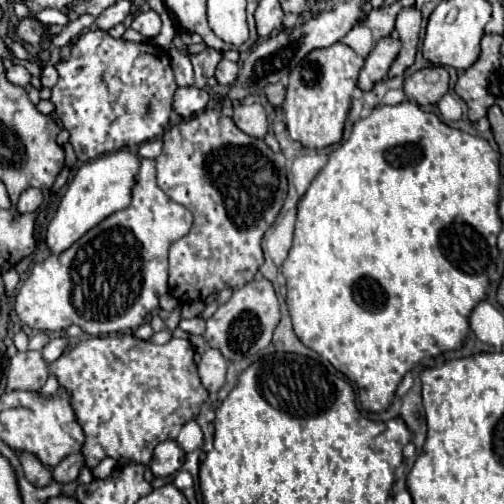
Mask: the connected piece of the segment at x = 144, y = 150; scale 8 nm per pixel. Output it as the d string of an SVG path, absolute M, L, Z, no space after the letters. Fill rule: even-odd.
M150 140L150 142L144 142L140 148L138 148L138 158L156 158L158 154L162 152L162 142L160 140Z

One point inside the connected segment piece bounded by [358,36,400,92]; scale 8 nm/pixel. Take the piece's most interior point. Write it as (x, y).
(378, 63)

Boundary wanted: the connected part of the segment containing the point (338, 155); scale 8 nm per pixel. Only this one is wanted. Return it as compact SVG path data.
M402 102L396 106L376 106L368 118L354 122L352 136L348 142L330 152L326 166L312 180L310 188L298 202L294 244L288 258L282 264L282 274L286 276L286 304L290 310L292 326L296 336L304 346L326 358L336 370L340 370L348 380L358 386L360 404L364 410L382 412L390 406L396 386L402 376L412 370L424 357L436 357L446 350L462 348L464 338L470 330L468 316L470 310L484 300L488 288L488 266L498 256L496 238L502 230L502 220L498 216L500 200L500 154L480 136L470 136L456 128L446 126L434 112L424 112L414 102Z

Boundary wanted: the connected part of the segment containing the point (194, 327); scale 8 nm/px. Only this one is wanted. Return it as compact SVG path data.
M192 318L192 320L182 320L180 328L188 334L204 334L204 320L202 318Z

